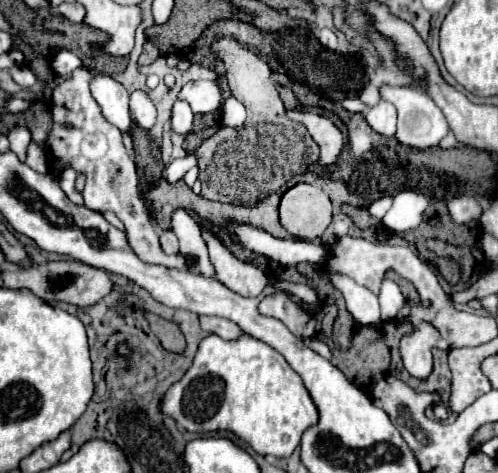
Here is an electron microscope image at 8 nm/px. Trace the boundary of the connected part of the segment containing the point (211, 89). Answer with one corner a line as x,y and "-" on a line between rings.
198,81
182,87
180,99
188,101
194,113
210,113
222,105
222,87
216,81

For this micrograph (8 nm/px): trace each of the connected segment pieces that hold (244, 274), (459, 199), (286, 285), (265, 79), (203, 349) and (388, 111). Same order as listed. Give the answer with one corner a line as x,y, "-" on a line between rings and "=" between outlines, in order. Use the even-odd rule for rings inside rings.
200,225
200,233
208,245
210,261
216,267
216,277
228,289
240,293
242,297
258,297
264,291
264,287
268,287
268,283
272,283
272,279
268,279
268,275
264,271
260,271
258,267
254,267
250,263
236,259
216,239
216,235
210,229
=
464,193
464,195
456,195
448,201
448,209
450,209
450,215
456,223
470,223
470,221
478,221
480,213
482,213
482,207
478,205
478,201
=
276,281
276,283
274,283
274,287
276,287
276,289
288,292
291,295
297,296
306,303
314,305
316,310
319,310
320,308
320,303
316,292
306,284
294,284
287,281
=
230,37
216,41
212,51
224,61
230,91
240,103
244,103
248,117
242,127
224,127
224,135
214,133
198,147
202,183
200,195
208,201
252,207
268,195
280,191
292,175
304,173
304,163
316,163
320,149
304,125
286,117
286,107
274,87
274,81
270,79
272,71
260,57
=
208,335
206,339
202,339
192,367
178,383
174,383
164,393
164,397
160,399
160,409
186,431
232,431
240,439
244,439
258,455
272,457
290,457
298,447
306,427
318,421
318,409
310,399
300,375
276,349
272,349
264,341
254,339
252,335
240,335
236,341
224,341
216,335
=
380,101
366,113
368,125
386,137
392,137
396,133
396,107
388,101

